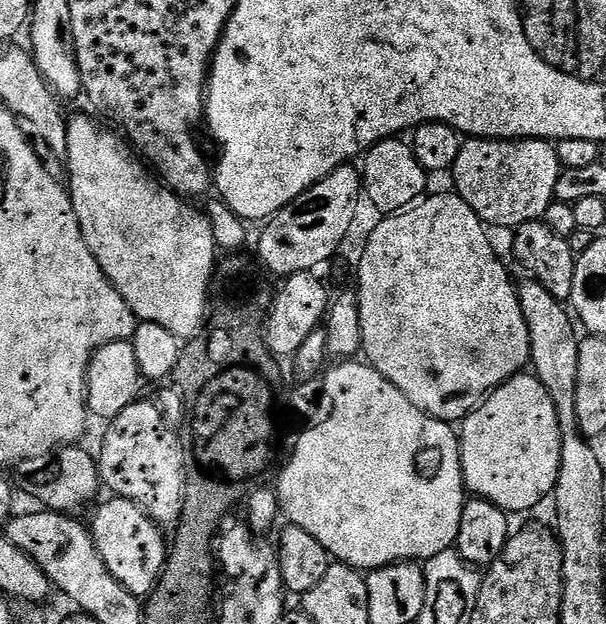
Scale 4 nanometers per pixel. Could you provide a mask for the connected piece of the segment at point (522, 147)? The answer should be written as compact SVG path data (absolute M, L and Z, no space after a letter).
M469 137L462 142L459 157L455 161L451 178L456 194L479 216L481 222L493 227L516 229L524 223L540 220L545 211L555 202L555 181L559 181L562 165L556 146L543 139L478 139Z

